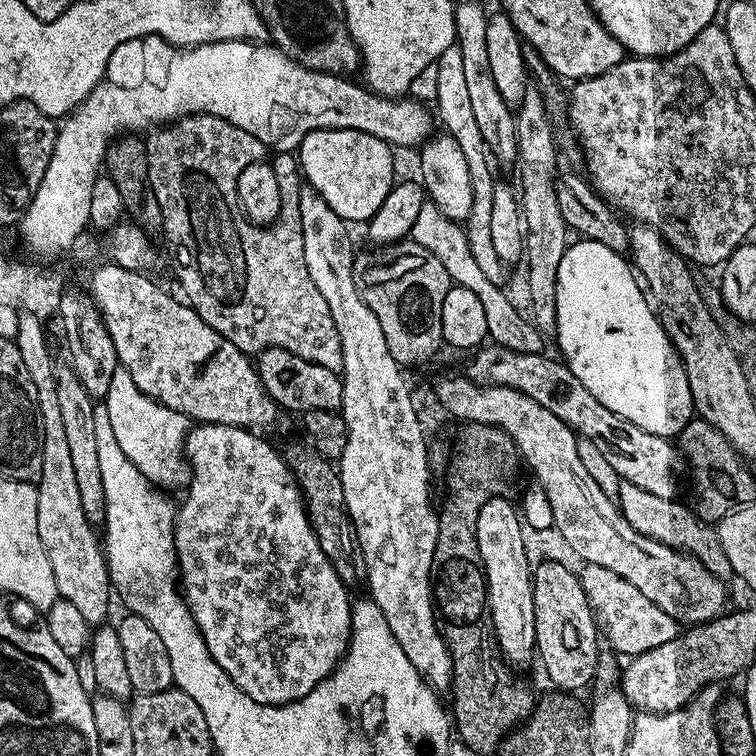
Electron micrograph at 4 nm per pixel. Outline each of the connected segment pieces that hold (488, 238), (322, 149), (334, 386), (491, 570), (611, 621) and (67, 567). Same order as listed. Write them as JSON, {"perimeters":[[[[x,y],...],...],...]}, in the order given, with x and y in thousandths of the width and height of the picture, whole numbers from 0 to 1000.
{"perimeters":[[[[606,62],[585,66],[585,71],[574,86],[577,95],[577,143],[575,152],[587,163],[586,173],[593,176],[611,196],[612,208],[622,224],[622,242],[626,246],[626,272],[622,276],[616,292],[616,332],[627,339],[627,347],[632,347],[638,362],[648,368],[648,373],[665,377],[667,349],[661,345],[661,333],[656,329],[656,312],[651,308],[652,261],[653,261],[653,233],[646,224],[648,217],[648,202],[640,194],[638,172],[632,172],[632,161],[627,156],[622,128],[616,114],[614,85],[611,83],[611,66]]],[[[454,169],[452,172],[415,172],[399,183],[394,197],[394,216],[406,247],[415,250],[426,262],[431,262],[431,272],[442,278],[456,294],[478,291],[485,294],[492,284],[511,267],[511,257],[516,257],[521,242],[519,234],[520,197],[508,185],[495,183],[483,175]]],[[[357,459],[345,464],[339,474],[340,492],[349,515],[358,521],[366,538],[393,548],[409,541],[437,541],[446,544],[451,537],[451,511],[454,501],[434,485],[421,484],[407,475],[396,474],[372,459]]],[[[667,656],[648,659],[632,680],[630,710],[635,750],[640,753],[640,771],[646,774],[646,812],[651,839],[663,869],[673,880],[693,878],[702,868],[705,872],[709,862],[704,751],[698,746],[698,725],[693,721],[692,702],[694,700],[684,668],[677,668]]],[[[769,745],[762,754],[770,780],[775,786],[778,799],[782,802],[790,819],[790,827],[804,840],[808,861],[825,870],[835,870],[865,860],[865,854],[876,854],[899,840],[901,827],[876,802],[865,802],[844,775],[833,775],[828,765],[802,754],[798,749]]],[[[28,411],[22,417],[24,437],[20,452],[29,468],[29,479],[34,479],[34,489],[40,495],[40,505],[45,505],[45,516],[50,516],[50,542],[53,544],[53,567],[56,569],[56,627],[48,640],[50,653],[50,712],[56,712],[56,722],[61,728],[61,738],[66,738],[66,754],[71,754],[71,775],[78,792],[93,796],[108,817],[119,828],[131,828],[143,816],[143,778],[146,763],[139,726],[127,716],[123,689],[114,685],[108,675],[108,653],[103,648],[103,631],[98,628],[98,611],[93,602],[93,589],[87,581],[87,567],[82,560],[82,542],[77,538],[74,516],[74,495],[69,471],[63,463],[63,447],[58,442],[60,425],[42,414]]]]}

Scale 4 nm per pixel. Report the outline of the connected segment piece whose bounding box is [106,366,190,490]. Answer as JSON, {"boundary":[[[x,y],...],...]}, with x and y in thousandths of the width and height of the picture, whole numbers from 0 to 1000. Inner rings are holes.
{"boundary":[[[157,484],[153,485],[146,500],[146,516],[140,533],[146,550],[146,565],[151,569],[151,579],[156,582],[156,590],[161,590],[161,601],[167,601],[167,606],[172,606],[172,611],[177,611],[177,616],[183,616],[183,622],[188,622],[190,631],[202,643],[213,648],[242,647],[251,634],[249,611],[241,602],[243,579],[251,570],[249,552],[235,548],[230,542],[214,537],[209,530],[200,529],[193,521],[188,521],[188,516],[183,516],[183,511],[177,511],[177,500],[172,500],[168,489]]]}

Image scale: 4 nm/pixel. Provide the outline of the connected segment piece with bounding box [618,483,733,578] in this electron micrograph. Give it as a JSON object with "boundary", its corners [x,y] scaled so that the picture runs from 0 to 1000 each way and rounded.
{"boundary":[[[821,639],[817,655],[819,676],[829,681],[833,696],[839,701],[844,701],[844,706],[909,730],[911,735],[929,743],[929,749],[934,749],[934,754],[939,754],[939,759],[954,765],[967,763],[970,754],[960,738],[960,728],[955,728],[955,722],[950,717],[946,697],[919,681],[911,668],[909,672],[907,668],[899,665],[898,660],[870,659],[865,653],[860,653],[860,648],[849,648],[837,640]]]}

